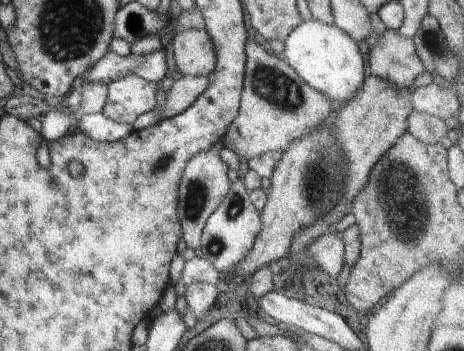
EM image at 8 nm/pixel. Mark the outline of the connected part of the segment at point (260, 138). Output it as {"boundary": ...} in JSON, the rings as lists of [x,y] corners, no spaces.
{"boundary":[[[250,36],[245,53],[247,61],[239,113],[228,127],[223,143],[224,147],[227,144],[234,148],[248,161],[269,152],[288,152],[295,140],[322,126],[333,110],[333,102],[325,94],[309,87],[285,61],[270,55]]]}

